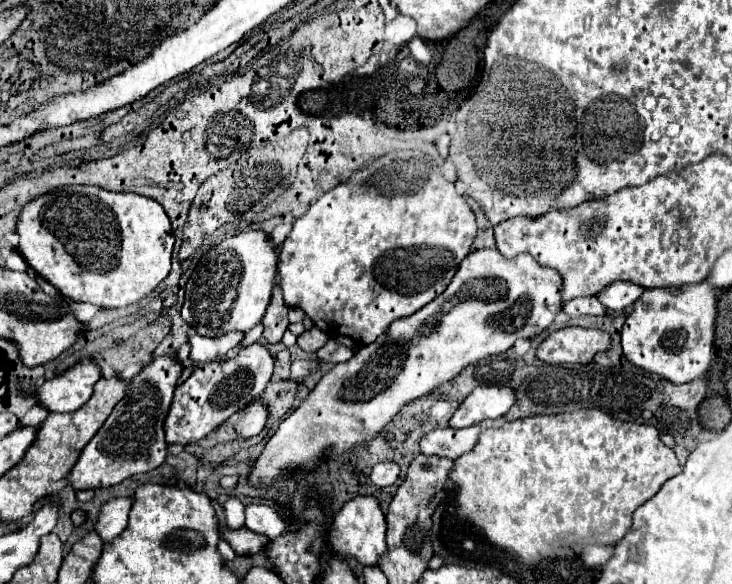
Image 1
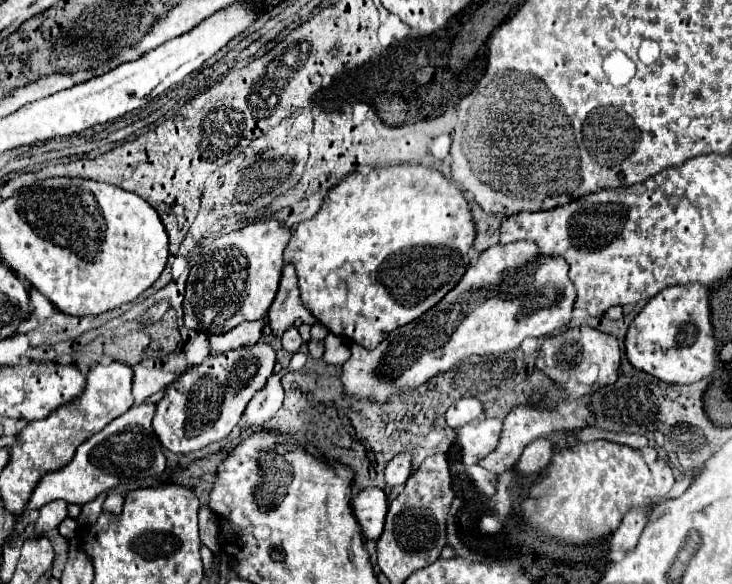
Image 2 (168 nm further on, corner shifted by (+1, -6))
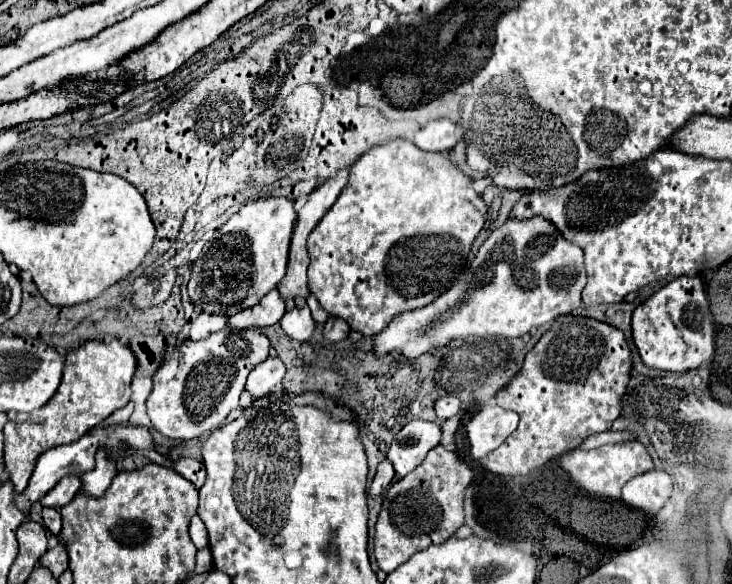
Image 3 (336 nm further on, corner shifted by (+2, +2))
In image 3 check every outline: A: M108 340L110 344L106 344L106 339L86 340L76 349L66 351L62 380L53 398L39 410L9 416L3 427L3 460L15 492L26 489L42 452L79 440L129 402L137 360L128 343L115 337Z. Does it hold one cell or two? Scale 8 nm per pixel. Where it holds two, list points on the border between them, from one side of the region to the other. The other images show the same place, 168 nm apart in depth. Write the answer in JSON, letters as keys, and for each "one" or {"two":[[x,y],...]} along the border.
{"A":"one"}

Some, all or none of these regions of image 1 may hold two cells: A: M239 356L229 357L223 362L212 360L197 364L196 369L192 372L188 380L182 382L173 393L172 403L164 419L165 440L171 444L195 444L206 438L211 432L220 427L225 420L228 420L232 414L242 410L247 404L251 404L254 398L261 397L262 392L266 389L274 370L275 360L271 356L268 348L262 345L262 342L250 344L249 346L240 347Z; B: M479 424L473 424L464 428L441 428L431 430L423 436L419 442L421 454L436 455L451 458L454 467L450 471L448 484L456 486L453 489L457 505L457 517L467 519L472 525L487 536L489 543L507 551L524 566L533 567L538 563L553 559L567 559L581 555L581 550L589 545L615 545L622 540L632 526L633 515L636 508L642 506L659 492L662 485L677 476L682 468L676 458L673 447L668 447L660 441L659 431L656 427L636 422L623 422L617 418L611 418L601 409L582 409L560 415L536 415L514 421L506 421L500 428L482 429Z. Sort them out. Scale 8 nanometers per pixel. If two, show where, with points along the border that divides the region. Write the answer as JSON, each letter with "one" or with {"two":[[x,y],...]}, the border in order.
{"A":"one","B":{"two":[[482,429],[475,446],[453,461]]}}

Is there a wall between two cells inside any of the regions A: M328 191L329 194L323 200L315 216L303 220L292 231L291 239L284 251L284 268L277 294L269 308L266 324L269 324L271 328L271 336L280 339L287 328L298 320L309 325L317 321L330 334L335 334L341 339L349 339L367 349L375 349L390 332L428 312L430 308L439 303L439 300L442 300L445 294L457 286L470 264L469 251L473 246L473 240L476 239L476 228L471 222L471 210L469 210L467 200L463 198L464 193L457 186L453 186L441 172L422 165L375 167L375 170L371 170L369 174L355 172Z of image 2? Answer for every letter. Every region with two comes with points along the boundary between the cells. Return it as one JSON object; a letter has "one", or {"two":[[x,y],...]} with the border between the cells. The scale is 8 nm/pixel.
{"A":{"two":[[284,265],[289,263],[293,266],[297,278],[300,302],[316,320]]}}

